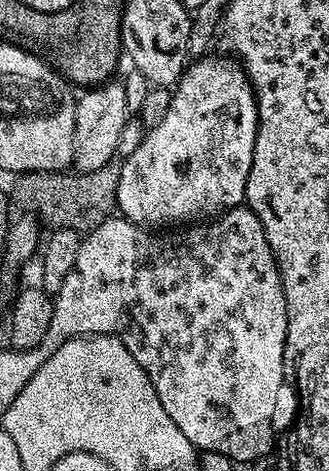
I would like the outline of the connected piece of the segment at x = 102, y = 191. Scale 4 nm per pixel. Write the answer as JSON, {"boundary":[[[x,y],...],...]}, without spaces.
{"boundary":[[[109,165],[93,171],[79,173],[61,173],[58,171],[26,171],[16,183],[16,195],[25,207],[41,224],[49,228],[65,227],[81,233],[94,230],[102,221],[113,218],[117,210],[119,166]]]}

